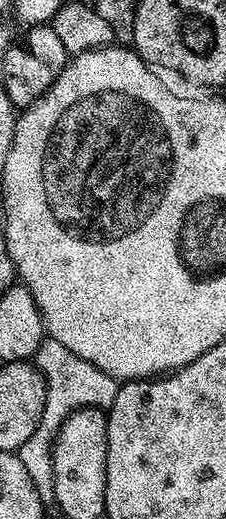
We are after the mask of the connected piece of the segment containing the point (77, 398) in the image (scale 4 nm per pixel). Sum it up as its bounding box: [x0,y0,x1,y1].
[17,338,119,503]

